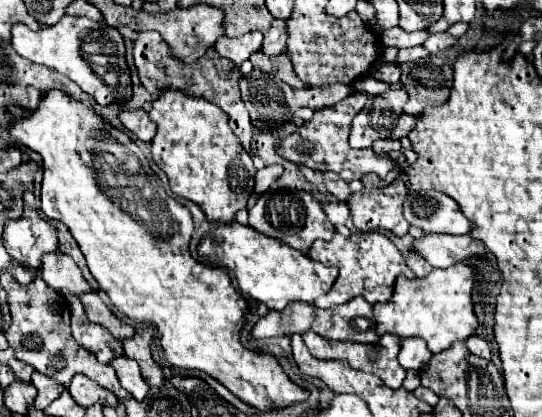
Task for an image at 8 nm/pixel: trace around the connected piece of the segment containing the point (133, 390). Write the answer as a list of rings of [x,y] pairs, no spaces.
[[[120,356],[120,358],[112,360],[112,366],[116,370],[116,376],[118,376],[122,388],[126,388],[136,400],[144,400],[148,390],[150,390],[150,386],[144,382],[136,360]]]

